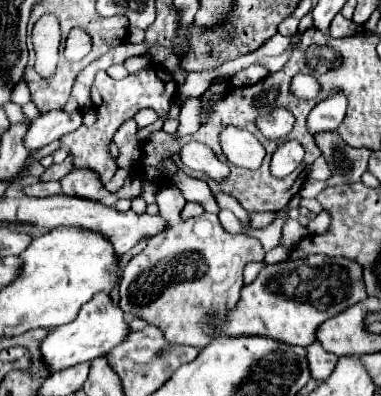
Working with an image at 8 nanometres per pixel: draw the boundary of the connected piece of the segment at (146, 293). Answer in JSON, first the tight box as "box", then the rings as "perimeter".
{"box":[120,183,264,349],"perimeter":[[[174,183],[162,185],[162,193],[158,191],[156,203],[160,207],[160,215],[167,222],[166,230],[152,237],[146,249],[124,265],[120,281],[120,309],[126,317],[140,317],[150,325],[156,325],[172,343],[204,349],[216,337],[218,323],[226,323],[232,289],[234,305],[238,301],[244,267],[252,261],[262,261],[264,249],[258,239],[244,233],[228,233],[220,225],[218,215],[202,213],[192,219],[182,219],[180,211],[186,205],[186,199]]]}

